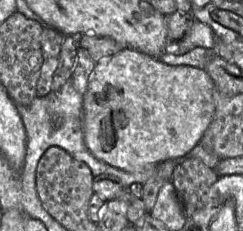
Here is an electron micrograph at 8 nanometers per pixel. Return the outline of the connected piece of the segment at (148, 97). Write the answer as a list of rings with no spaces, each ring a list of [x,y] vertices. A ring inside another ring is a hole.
[[[125,48],[111,57],[96,63],[91,75],[88,89],[83,95],[83,131],[84,141],[88,150],[97,159],[124,170],[126,172],[142,171],[145,167],[155,167],[158,163],[169,159],[179,159],[186,156],[201,140],[215,114],[213,92],[216,86],[205,70],[191,66],[170,66],[158,58],[146,55],[136,49]]]

